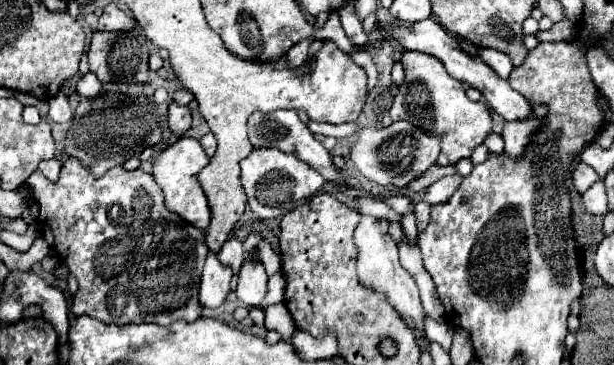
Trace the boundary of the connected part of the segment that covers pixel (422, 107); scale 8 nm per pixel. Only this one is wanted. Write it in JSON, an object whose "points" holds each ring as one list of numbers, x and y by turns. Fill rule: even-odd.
{"points":[[405,51,401,57,401,65,405,69,405,83,401,83,399,93,389,109,389,115,393,121,409,121,411,125,419,127,421,131,429,133,429,135,439,135,441,137,441,153,437,163,439,165,455,165,459,159,471,157,473,149,477,145,481,145,491,133,493,133,493,119,491,119,491,111,485,103,473,103,471,99,467,99,465,95,465,85,457,79,453,79,447,71,445,65,427,53,417,53,417,51]]}

